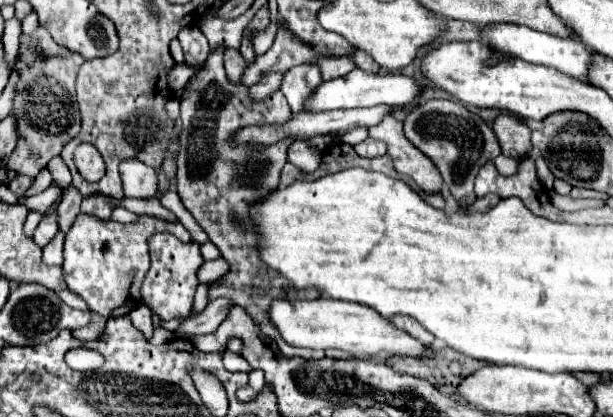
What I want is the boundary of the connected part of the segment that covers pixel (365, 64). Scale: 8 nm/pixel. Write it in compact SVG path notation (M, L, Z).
M363 50L351 54L351 58L357 62L357 66L359 66L361 70L367 70L367 72L379 72L379 68L381 68L381 66L379 66L367 52L363 52Z

